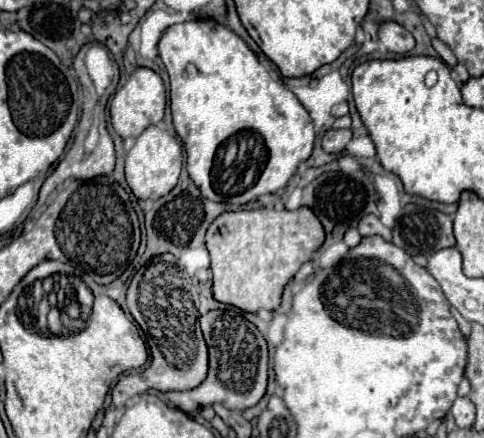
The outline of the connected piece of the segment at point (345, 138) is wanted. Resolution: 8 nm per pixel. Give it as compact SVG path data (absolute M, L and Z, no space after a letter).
M329 129L329 131L325 133L325 137L323 137L323 149L325 149L327 153L341 155L341 153L345 151L347 143L351 141L351 137L353 137L351 129L339 129L339 131Z

